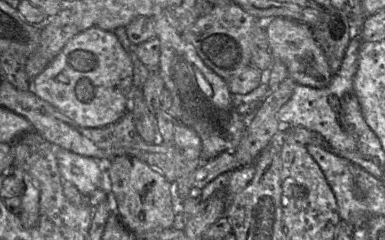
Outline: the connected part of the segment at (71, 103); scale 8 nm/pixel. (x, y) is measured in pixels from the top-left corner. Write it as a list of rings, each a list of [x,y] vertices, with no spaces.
[[[91,27],[74,36],[31,82],[31,91],[84,128],[103,128],[120,120],[129,109],[134,67],[130,54],[114,32]]]

